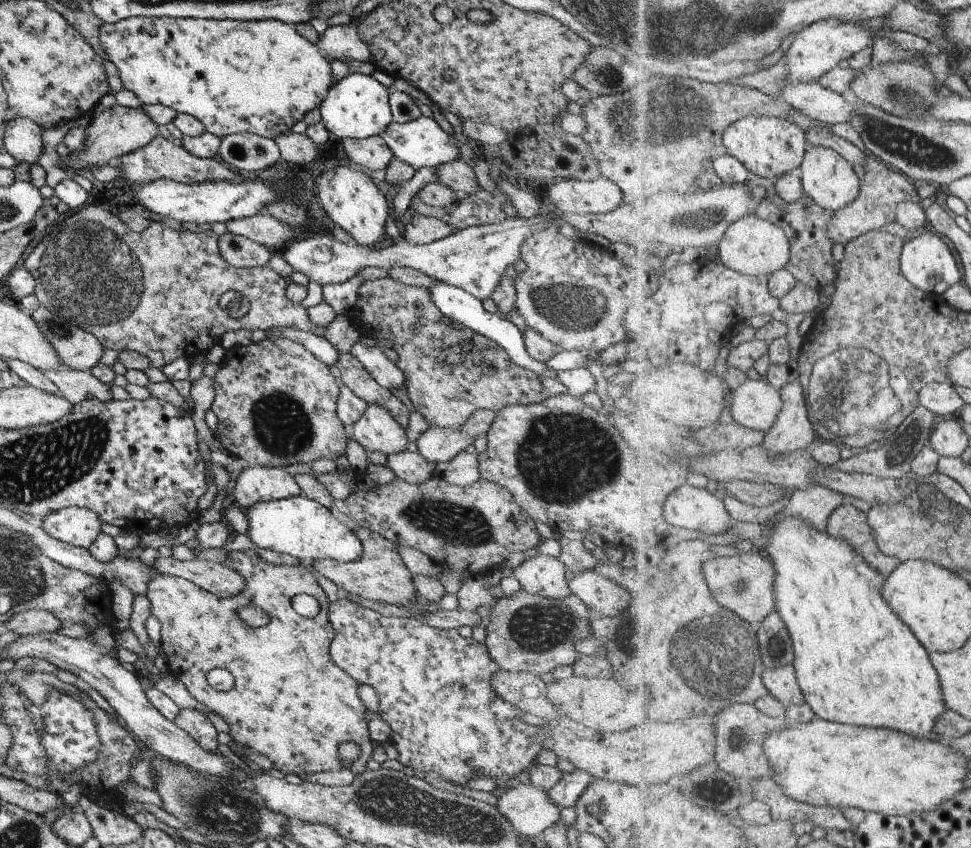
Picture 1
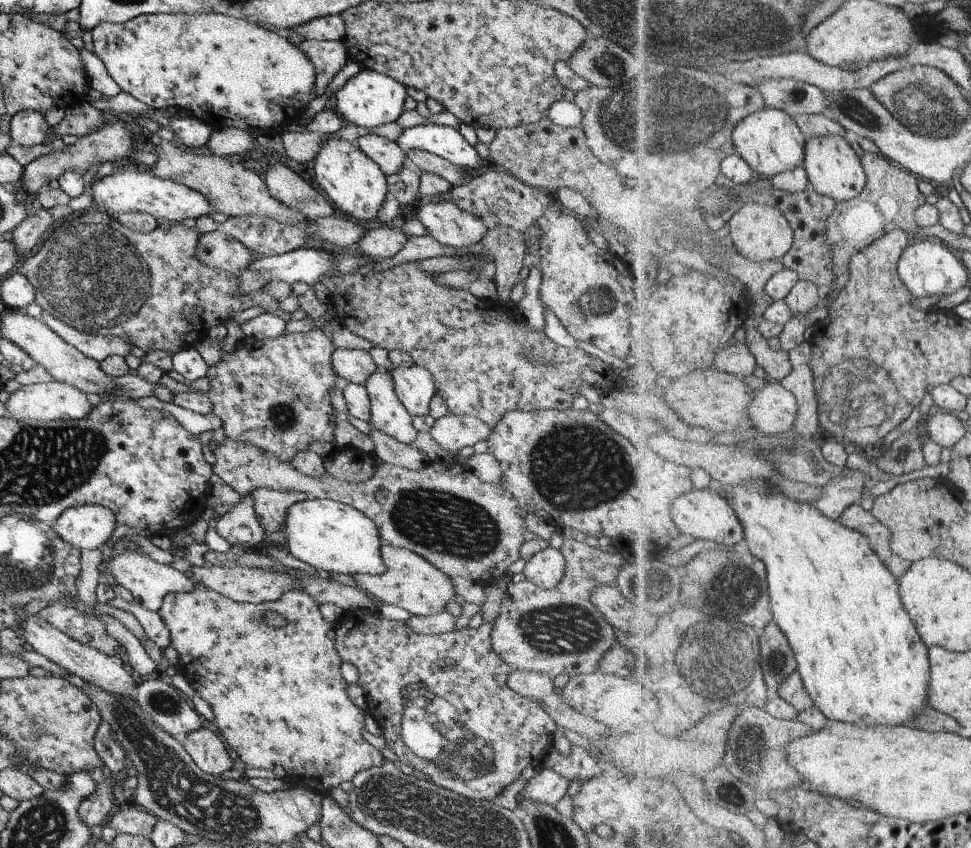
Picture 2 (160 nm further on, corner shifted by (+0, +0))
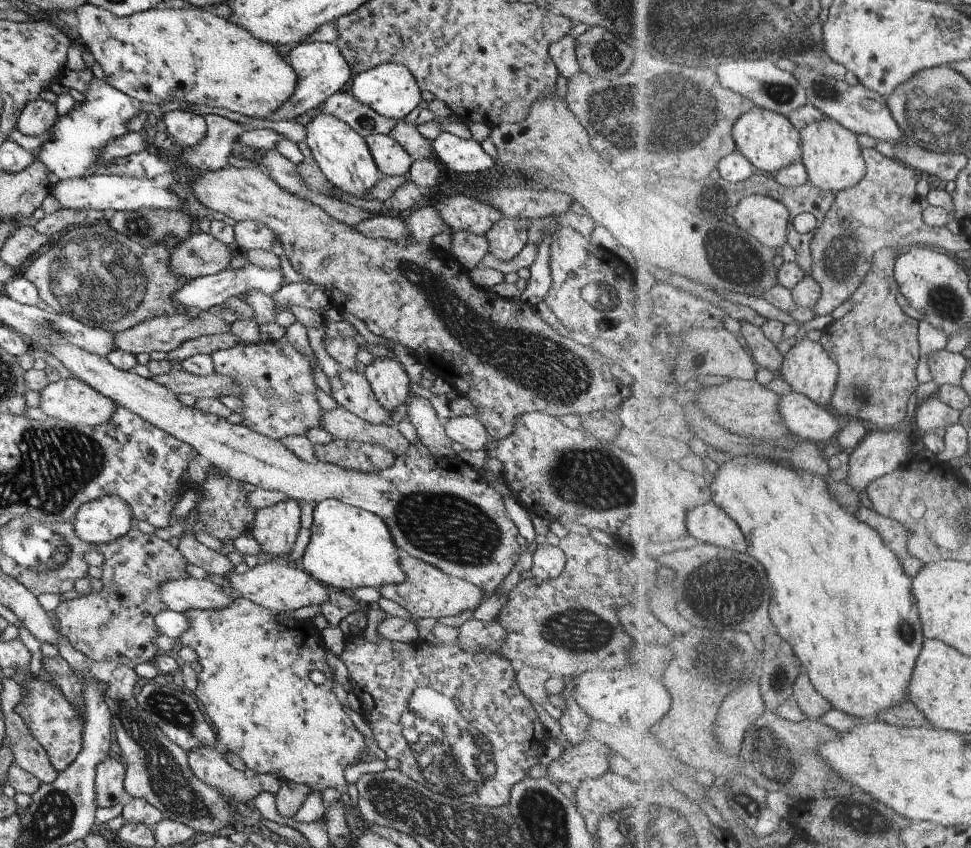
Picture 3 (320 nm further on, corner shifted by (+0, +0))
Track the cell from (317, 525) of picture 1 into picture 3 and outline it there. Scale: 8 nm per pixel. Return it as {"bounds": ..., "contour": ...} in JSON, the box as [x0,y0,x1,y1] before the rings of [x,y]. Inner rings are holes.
{"bounds":[298,499,405,593],"contour":[[[337,499],[322,500],[314,506],[312,523],[308,529],[309,541],[298,564],[326,588],[350,593],[353,588],[361,586],[379,589],[383,585],[399,584],[404,581],[405,575],[399,562],[402,553],[393,544],[387,525],[376,514],[352,507]]]}

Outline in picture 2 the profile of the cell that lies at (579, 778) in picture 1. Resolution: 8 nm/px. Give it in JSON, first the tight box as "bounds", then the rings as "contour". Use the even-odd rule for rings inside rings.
{"bounds":[542,746,597,783],"contour":[[[570,746],[570,752],[566,755],[554,750],[547,750],[542,763],[547,769],[553,769],[563,778],[580,780],[582,783],[591,777],[597,776],[595,761],[579,746]]]}

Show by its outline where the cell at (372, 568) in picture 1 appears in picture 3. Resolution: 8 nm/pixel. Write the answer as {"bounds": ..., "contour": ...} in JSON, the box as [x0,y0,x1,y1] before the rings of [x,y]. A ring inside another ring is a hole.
{"bounds":[377,553,484,620],"contour":[[[402,553],[399,562],[405,575],[404,581],[399,584],[380,586],[377,590],[381,597],[393,600],[413,617],[435,619],[455,617],[459,620],[469,616],[484,598],[484,590],[481,587],[472,582],[449,576],[436,566],[428,565],[415,557]]]}

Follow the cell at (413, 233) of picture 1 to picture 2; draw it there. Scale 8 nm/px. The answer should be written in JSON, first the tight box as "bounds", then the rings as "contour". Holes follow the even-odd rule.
{"bounds":[417,199,486,249],"contour":[[[434,199],[417,207],[417,220],[437,242],[456,249],[474,248],[486,233],[480,218],[462,211],[451,201]]]}

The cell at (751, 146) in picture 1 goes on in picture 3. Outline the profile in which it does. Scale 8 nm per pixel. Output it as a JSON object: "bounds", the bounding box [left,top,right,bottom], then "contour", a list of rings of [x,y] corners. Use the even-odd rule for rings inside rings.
{"bounds":[732,107,802,174],"contour":[[[755,107],[736,122],[732,133],[738,150],[745,154],[759,170],[776,174],[778,170],[802,160],[800,132],[784,114]]]}

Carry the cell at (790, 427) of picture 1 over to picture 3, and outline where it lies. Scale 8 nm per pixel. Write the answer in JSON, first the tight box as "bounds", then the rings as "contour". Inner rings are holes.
{"bounds":[780,336,840,407],"contour":[[[803,336],[784,354],[780,376],[797,393],[803,393],[824,407],[829,406],[840,377],[840,366],[820,341]]]}

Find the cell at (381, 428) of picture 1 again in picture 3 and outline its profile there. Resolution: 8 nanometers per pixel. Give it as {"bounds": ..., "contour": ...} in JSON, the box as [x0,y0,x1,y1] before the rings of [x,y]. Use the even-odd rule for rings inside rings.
{"bounds":[360,357,409,411],"contour":[[[375,357],[360,370],[367,379],[377,402],[388,411],[396,409],[409,398],[407,373],[393,357]]]}

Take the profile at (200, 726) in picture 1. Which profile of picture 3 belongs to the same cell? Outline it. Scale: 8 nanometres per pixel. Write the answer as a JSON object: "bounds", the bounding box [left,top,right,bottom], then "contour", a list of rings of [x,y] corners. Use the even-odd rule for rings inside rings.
{"bounds":[187,747,279,807],"contour":[[[199,747],[190,750],[187,754],[187,762],[193,776],[201,779],[201,782],[215,787],[222,797],[235,805],[249,807],[259,792],[269,792],[275,796],[279,790],[279,776],[271,773],[258,773],[251,769],[236,770],[231,767],[222,754],[211,747]]]}

